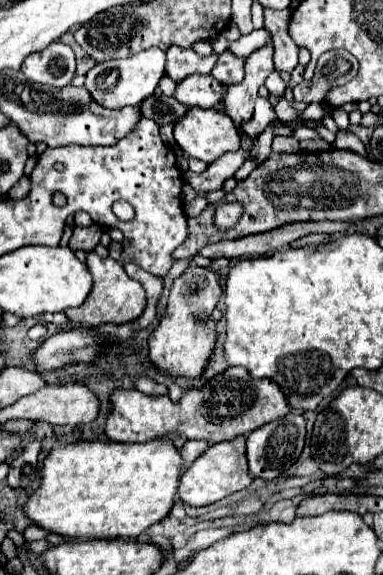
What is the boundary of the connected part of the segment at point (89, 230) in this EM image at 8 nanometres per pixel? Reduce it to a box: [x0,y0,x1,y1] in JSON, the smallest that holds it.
[69,224,103,252]

